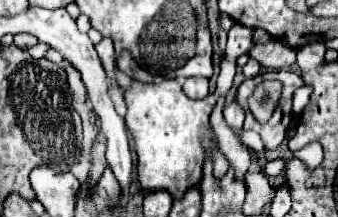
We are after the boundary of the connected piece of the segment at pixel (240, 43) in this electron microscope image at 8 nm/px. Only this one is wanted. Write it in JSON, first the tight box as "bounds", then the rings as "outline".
{"bounds":[124,23,252,199],"outline":[[[234,23],[228,31],[228,45],[220,63],[216,91],[204,99],[188,99],[176,79],[164,79],[160,83],[132,81],[130,89],[126,89],[124,93],[128,105],[126,127],[134,137],[134,147],[138,155],[138,179],[142,189],[166,189],[174,199],[180,199],[188,187],[200,183],[202,163],[206,157],[200,139],[212,131],[208,119],[219,97],[229,91],[232,85],[236,59],[244,55],[252,45],[252,29]]]}

